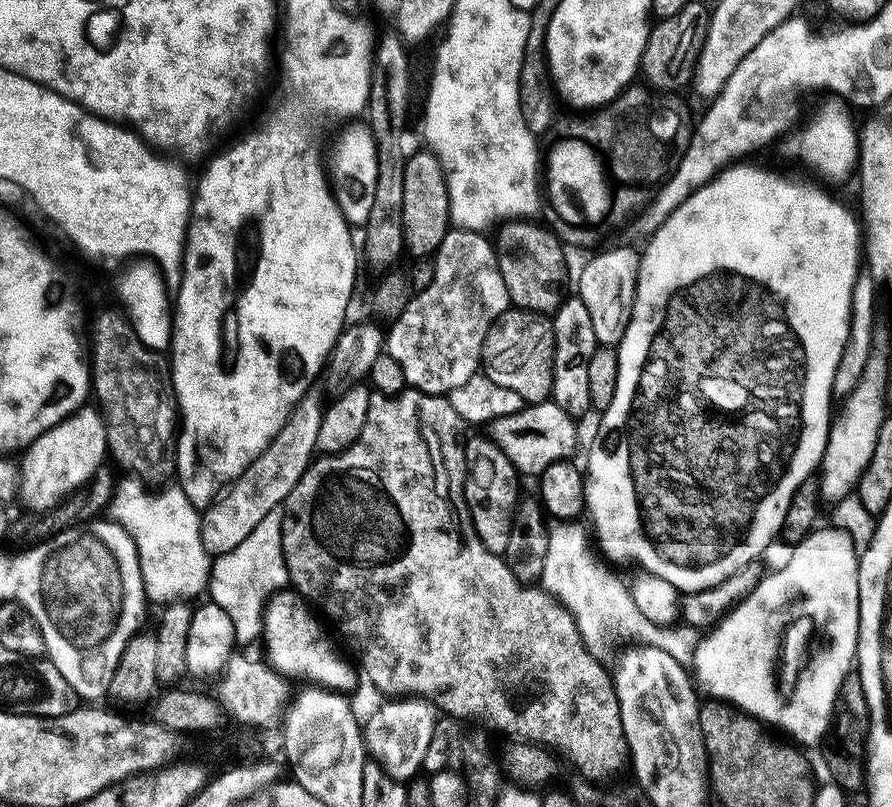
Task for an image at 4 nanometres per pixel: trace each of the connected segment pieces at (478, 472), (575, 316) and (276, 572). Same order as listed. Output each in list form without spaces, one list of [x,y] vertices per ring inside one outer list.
[[[487,435],[476,436],[469,444],[467,441],[462,448],[462,459],[464,461],[463,503],[468,504],[468,512],[472,515],[471,531],[486,550],[503,554],[506,542],[510,542],[512,518],[518,502],[516,467]]]
[[[579,294],[565,295],[556,311],[550,316],[550,359],[552,361],[552,395],[551,403],[557,404],[561,410],[573,418],[580,418],[587,408],[591,407],[590,398],[590,358],[595,354],[598,341],[594,334],[594,324],[590,322],[590,310],[586,310],[586,302],[582,302]]]
[[[280,508],[270,510],[234,550],[215,557],[211,561],[211,580],[207,591],[212,592],[211,603],[222,606],[230,614],[237,645],[252,644],[261,639],[264,627],[264,612],[269,600],[289,587],[288,567],[282,554],[282,518]]]

